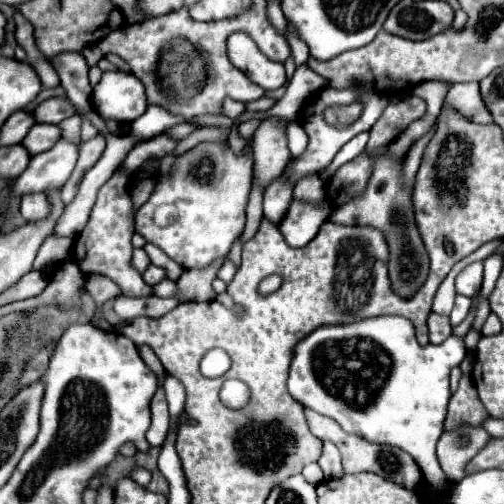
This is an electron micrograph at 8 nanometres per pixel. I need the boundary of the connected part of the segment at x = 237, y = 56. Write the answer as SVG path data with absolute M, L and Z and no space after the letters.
M232 34L228 38L228 56L252 82L264 90L276 90L286 82L284 64L266 58L246 34Z

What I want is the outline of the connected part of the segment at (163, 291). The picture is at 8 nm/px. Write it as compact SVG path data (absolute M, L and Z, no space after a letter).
M165 277L158 284L153 285L153 294L159 297L174 297L177 292L176 282Z

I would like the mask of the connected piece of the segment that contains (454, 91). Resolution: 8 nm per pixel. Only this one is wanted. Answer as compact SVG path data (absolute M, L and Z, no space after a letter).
M478 82L452 84L450 90L448 90L448 96L446 96L446 104L450 108L456 108L468 120L482 122L482 124L492 124L494 122L490 110L486 110L486 104L482 102Z

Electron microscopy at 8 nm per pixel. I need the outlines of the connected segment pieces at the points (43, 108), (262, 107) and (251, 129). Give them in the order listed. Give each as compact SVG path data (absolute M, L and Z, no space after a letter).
M50 98L50 100L44 100L42 104L38 104L32 114L38 124L58 124L64 118L76 114L76 110L64 98Z
M263 96L257 101L249 102L246 104L246 109L249 112L267 111L277 103L276 100Z
M250 118L248 122L242 122L242 124L238 126L240 136L242 136L242 138L250 138L250 136L256 132L256 126L260 126L260 122L262 122L262 118Z

